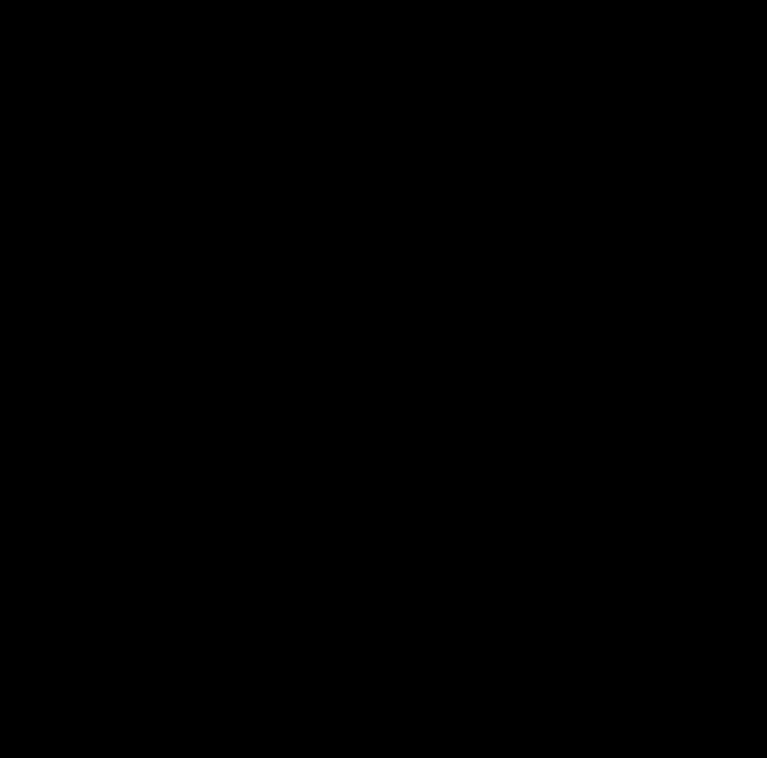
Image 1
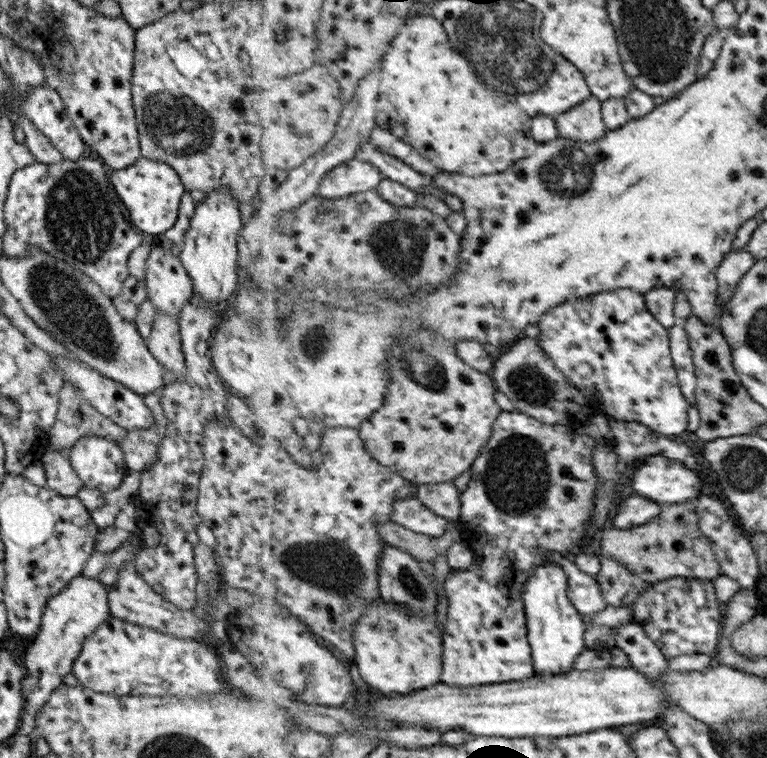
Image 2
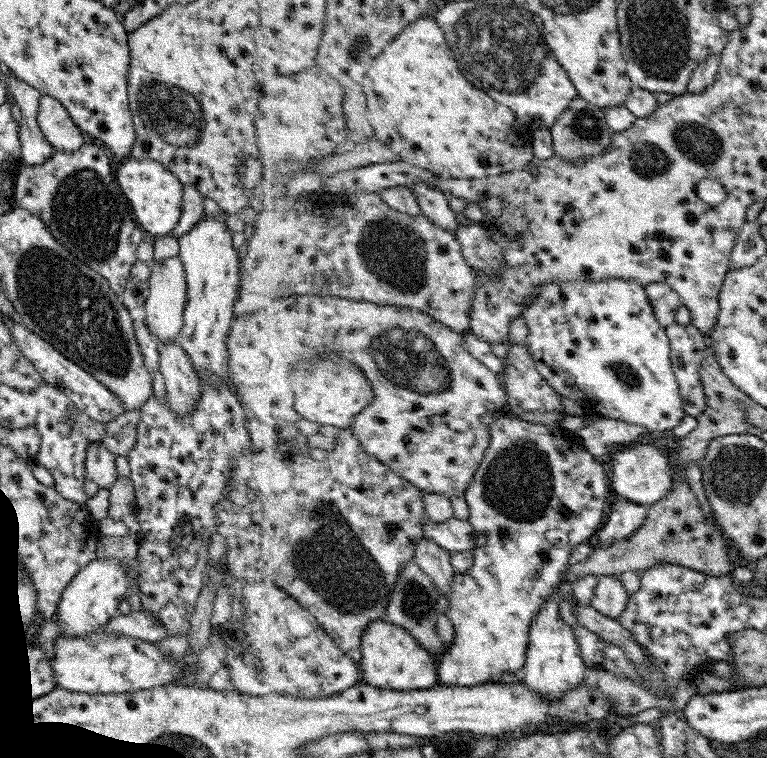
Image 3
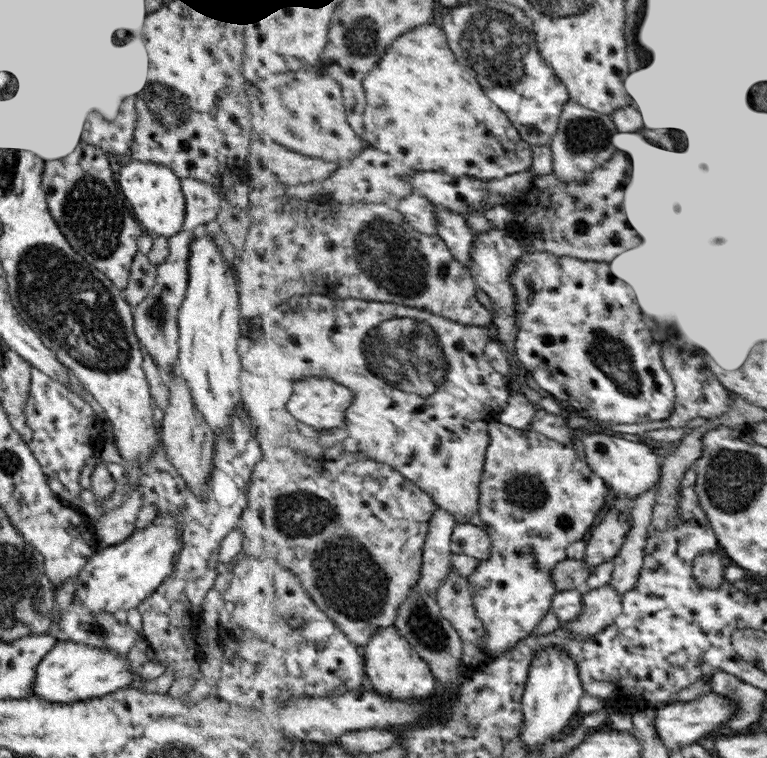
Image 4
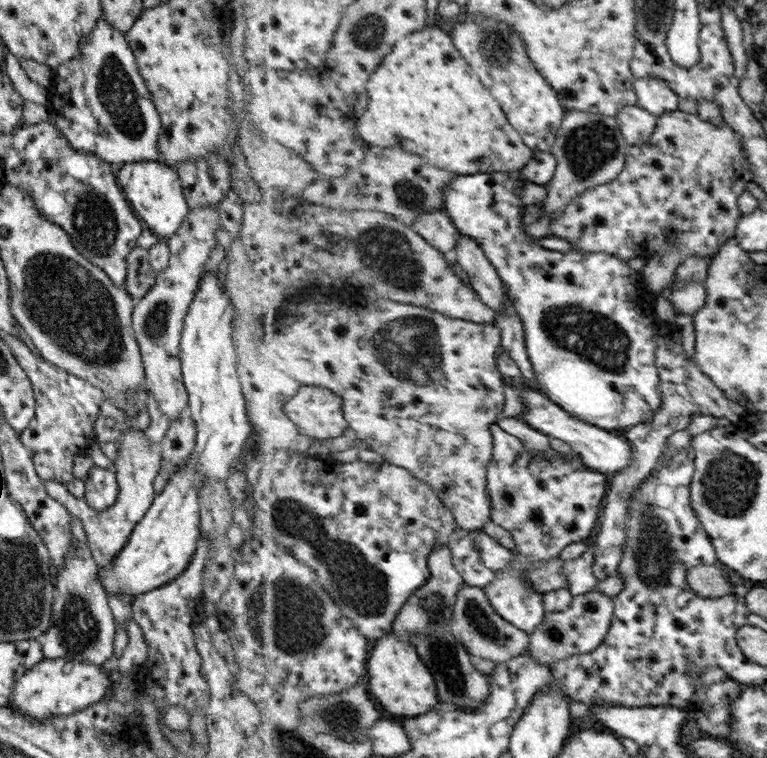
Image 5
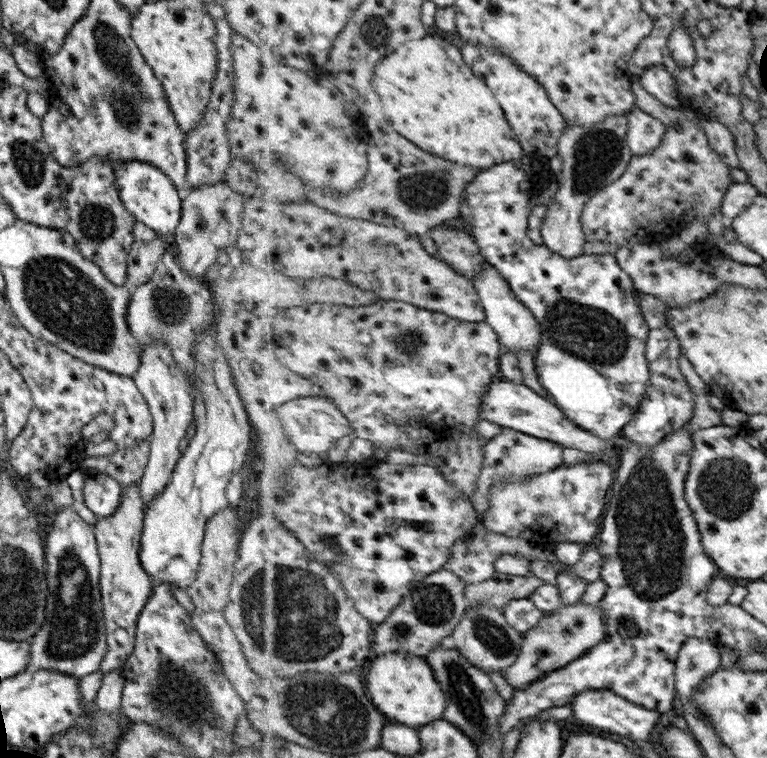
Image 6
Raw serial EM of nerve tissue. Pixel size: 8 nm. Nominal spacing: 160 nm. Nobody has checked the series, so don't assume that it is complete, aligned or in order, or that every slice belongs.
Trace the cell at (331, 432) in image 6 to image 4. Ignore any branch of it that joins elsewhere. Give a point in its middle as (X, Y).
(320, 402)

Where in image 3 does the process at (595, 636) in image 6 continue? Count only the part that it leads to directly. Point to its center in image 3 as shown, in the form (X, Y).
(612, 598)

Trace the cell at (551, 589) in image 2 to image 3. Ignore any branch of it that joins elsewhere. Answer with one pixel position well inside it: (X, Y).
(556, 663)

